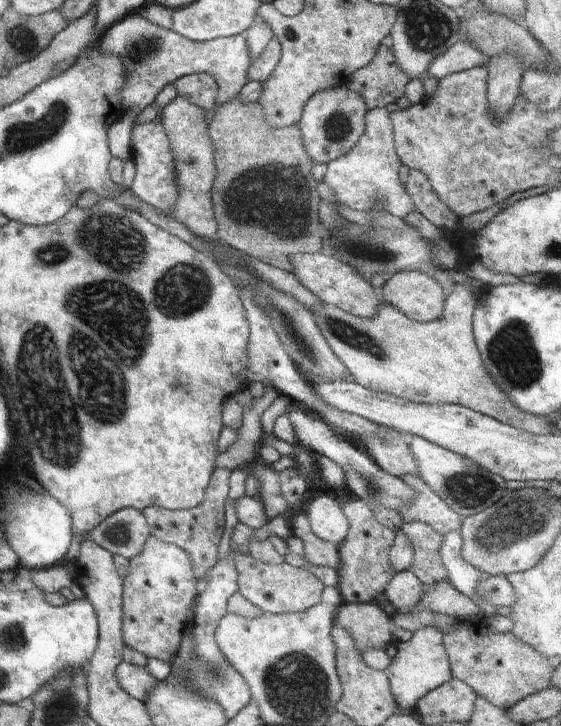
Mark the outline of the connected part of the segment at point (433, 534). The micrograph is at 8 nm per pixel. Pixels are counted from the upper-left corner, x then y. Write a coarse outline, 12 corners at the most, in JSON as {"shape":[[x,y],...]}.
{"shape":[[424,522],[400,530],[414,546],[409,571],[429,586],[448,580],[444,533]]}

